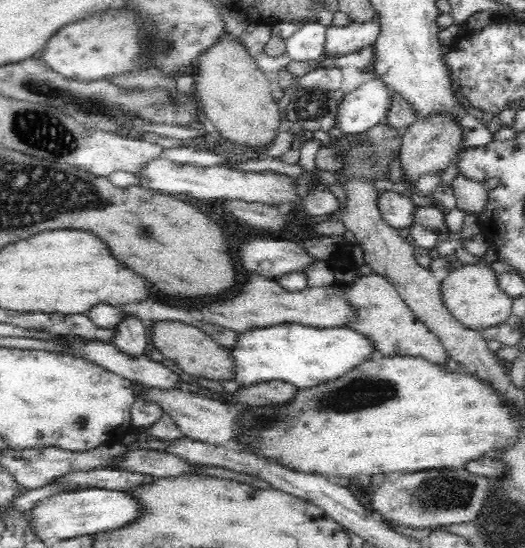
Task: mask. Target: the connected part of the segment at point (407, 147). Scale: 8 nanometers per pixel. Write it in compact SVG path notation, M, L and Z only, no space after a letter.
M435 113L434 116L416 118L410 124L401 142L399 154L400 168L403 172L403 182L415 183L426 174L437 174L440 176L462 151L461 125L453 120L453 116L445 116L445 113Z

